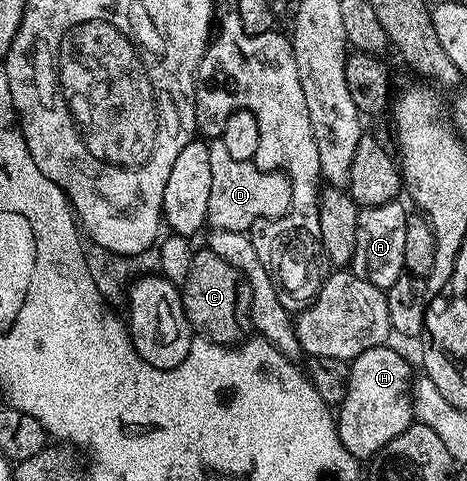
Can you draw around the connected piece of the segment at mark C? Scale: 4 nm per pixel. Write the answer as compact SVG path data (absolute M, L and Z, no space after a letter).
M206 247L198 248L194 252L187 279L179 289L190 326L202 338L216 341L218 345L240 342L243 337L241 329L250 328L251 317L243 304L243 297L241 301L241 291L243 295L241 274Z

